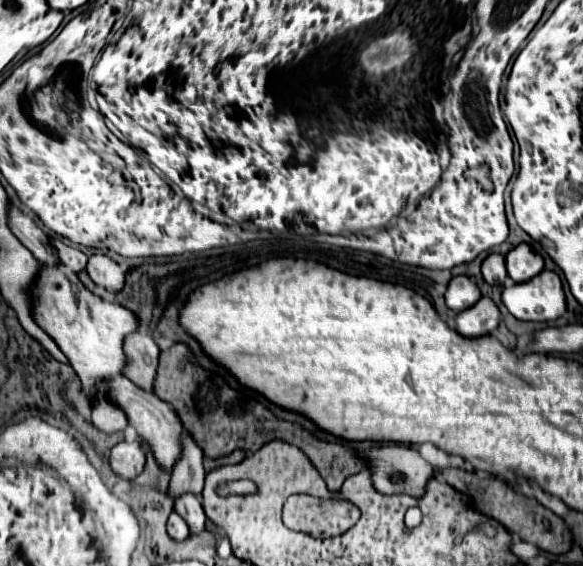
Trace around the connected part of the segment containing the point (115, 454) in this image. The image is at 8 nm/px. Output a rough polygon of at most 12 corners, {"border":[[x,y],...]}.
{"border":[[120,442],[110,450],[110,466],[134,480],[146,456],[140,442]]}

